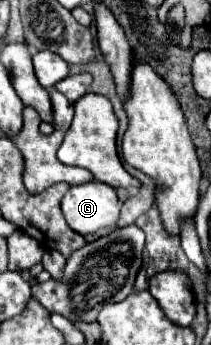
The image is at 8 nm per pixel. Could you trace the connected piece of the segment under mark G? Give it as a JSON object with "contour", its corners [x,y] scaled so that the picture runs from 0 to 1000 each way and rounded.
{"contour":[[[474,525],[351,536],[294,571],[294,617],[313,646],[379,681],[479,672],[559,641],[550,548]]]}

